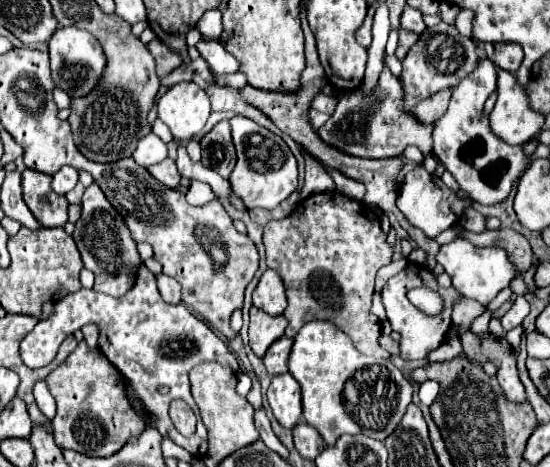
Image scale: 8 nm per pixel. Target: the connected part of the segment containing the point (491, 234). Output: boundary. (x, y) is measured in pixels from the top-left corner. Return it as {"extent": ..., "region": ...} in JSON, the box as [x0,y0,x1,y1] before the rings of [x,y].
{"extent":[464,228,532,272],"region":[[[500,228],[500,230],[484,230],[480,234],[464,232],[464,238],[476,246],[500,246],[502,250],[506,250],[508,258],[512,258],[512,264],[520,272],[528,270],[532,264],[532,248],[528,240],[516,230]]]}

